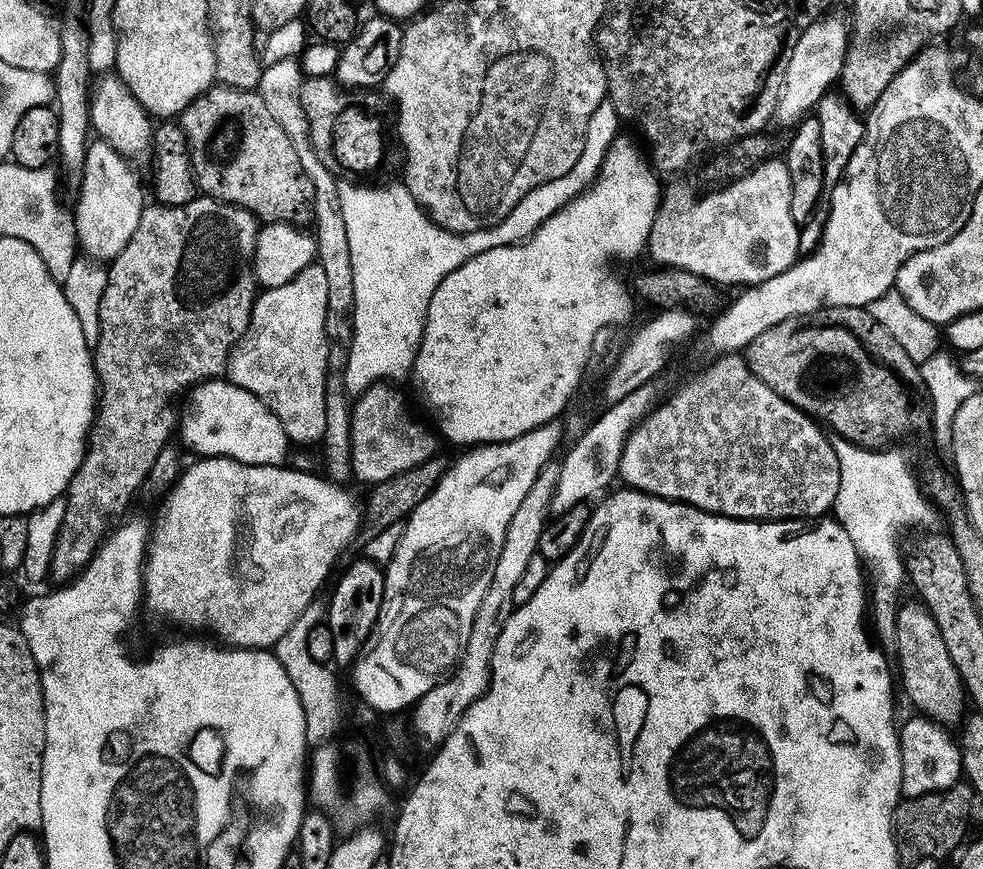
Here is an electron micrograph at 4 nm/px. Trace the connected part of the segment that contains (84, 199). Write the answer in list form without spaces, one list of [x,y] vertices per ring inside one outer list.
[[[93,139],[86,147],[81,186],[76,194],[76,212],[74,211],[73,227],[76,229],[76,239],[79,249],[90,259],[98,262],[110,262],[123,246],[130,242],[131,235],[138,228],[138,220],[146,206],[142,188],[128,166],[129,161],[116,152],[105,140]]]

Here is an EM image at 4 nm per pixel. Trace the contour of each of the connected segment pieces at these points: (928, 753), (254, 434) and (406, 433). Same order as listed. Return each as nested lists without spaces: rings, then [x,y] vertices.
[[[912,714],[908,721],[899,725],[900,753],[902,754],[902,786],[901,793],[905,797],[921,796],[938,790],[946,790],[950,786],[961,783],[964,767],[960,761],[960,746],[947,727],[943,724],[935,724],[923,714]]]
[[[227,378],[203,380],[191,389],[187,400],[188,409],[183,409],[178,420],[178,436],[196,452],[192,454],[200,458],[225,456],[243,464],[283,465],[287,461],[290,441],[282,422],[250,390],[242,390]]]
[[[373,382],[351,405],[352,476],[364,486],[381,484],[437,455],[438,436],[412,417],[404,396],[388,384]]]

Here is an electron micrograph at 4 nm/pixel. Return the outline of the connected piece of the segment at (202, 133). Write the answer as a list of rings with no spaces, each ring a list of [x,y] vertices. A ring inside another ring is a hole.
[[[213,86],[180,113],[178,123],[188,140],[193,181],[203,195],[212,196],[226,204],[237,204],[239,208],[251,212],[260,222],[304,226],[313,219],[312,184],[303,172],[294,143],[270,114],[259,91]]]

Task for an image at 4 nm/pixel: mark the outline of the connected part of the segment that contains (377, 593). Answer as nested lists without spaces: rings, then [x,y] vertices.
[[[367,558],[356,560],[340,576],[336,589],[332,592],[332,601],[326,604],[326,623],[330,634],[334,634],[335,663],[351,665],[360,647],[371,634],[374,622],[378,618],[378,610],[382,606],[384,593],[384,568],[376,561]]]

